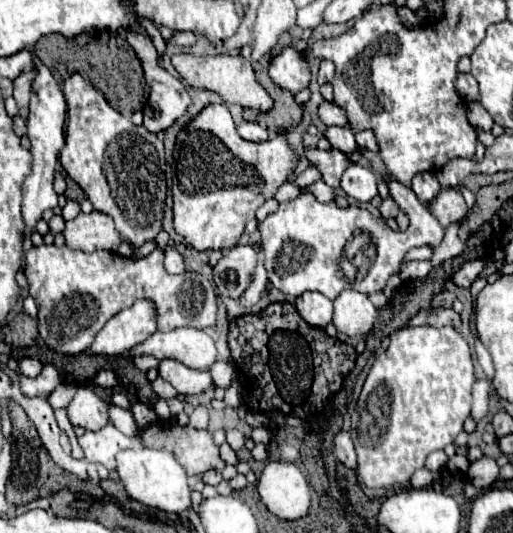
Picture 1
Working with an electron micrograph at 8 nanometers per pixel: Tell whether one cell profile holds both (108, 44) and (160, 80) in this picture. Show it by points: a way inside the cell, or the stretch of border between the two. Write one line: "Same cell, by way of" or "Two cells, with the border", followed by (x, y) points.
Two cells, with the border (125, 35), (128, 40), (128, 43), (136, 52), (138, 59), (142, 62), (144, 77), (147, 81), (147, 84), (150, 86), (148, 104), (142, 111)

